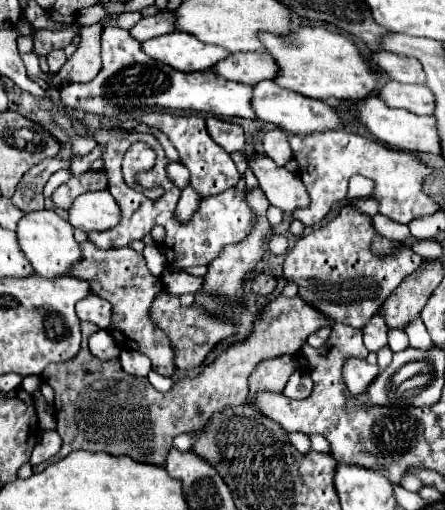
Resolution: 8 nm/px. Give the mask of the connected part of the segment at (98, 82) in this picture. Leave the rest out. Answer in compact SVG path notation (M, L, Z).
M104 27L102 31L102 69L100 73L88 81L88 83L74 83L74 85L66 85L60 89L60 97L62 97L62 105L68 107L68 109L82 109L82 111L88 111L88 113L94 113L94 115L100 115L100 117L108 117L108 119L118 119L122 115L132 115L134 109L146 109L146 107L162 107L162 109L190 109L190 111L200 111L200 113L210 113L210 115L216 115L216 117L244 117L244 119L256 119L256 113L252 109L252 87L250 85L244 85L244 83L238 83L238 81L228 81L224 77L220 77L218 73L214 71L194 71L194 73L182 73L182 71L174 71L172 67L168 67L166 63L160 63L156 59L150 59L144 51L142 51L142 45L126 31L126 29L118 29L118 27Z

